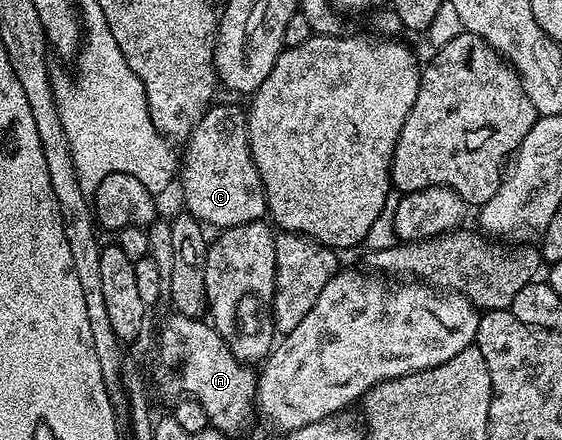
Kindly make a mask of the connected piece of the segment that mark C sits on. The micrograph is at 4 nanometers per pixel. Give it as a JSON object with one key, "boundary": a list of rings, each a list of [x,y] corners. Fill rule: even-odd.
{"boundary":[[[215,103],[208,108],[207,114],[195,124],[195,130],[191,133],[190,137],[186,138],[185,144],[182,146],[183,149],[183,161],[181,157],[181,168],[177,173],[177,185],[183,188],[183,201],[185,204],[186,212],[190,213],[192,217],[195,217],[204,226],[210,227],[210,225],[216,225],[216,230],[222,231],[227,229],[230,225],[244,225],[250,221],[263,221],[268,216],[267,211],[267,195],[263,192],[263,184],[259,178],[259,172],[257,167],[253,163],[251,158],[251,144],[247,138],[247,118],[244,110],[238,109],[235,105],[219,105]]]}

